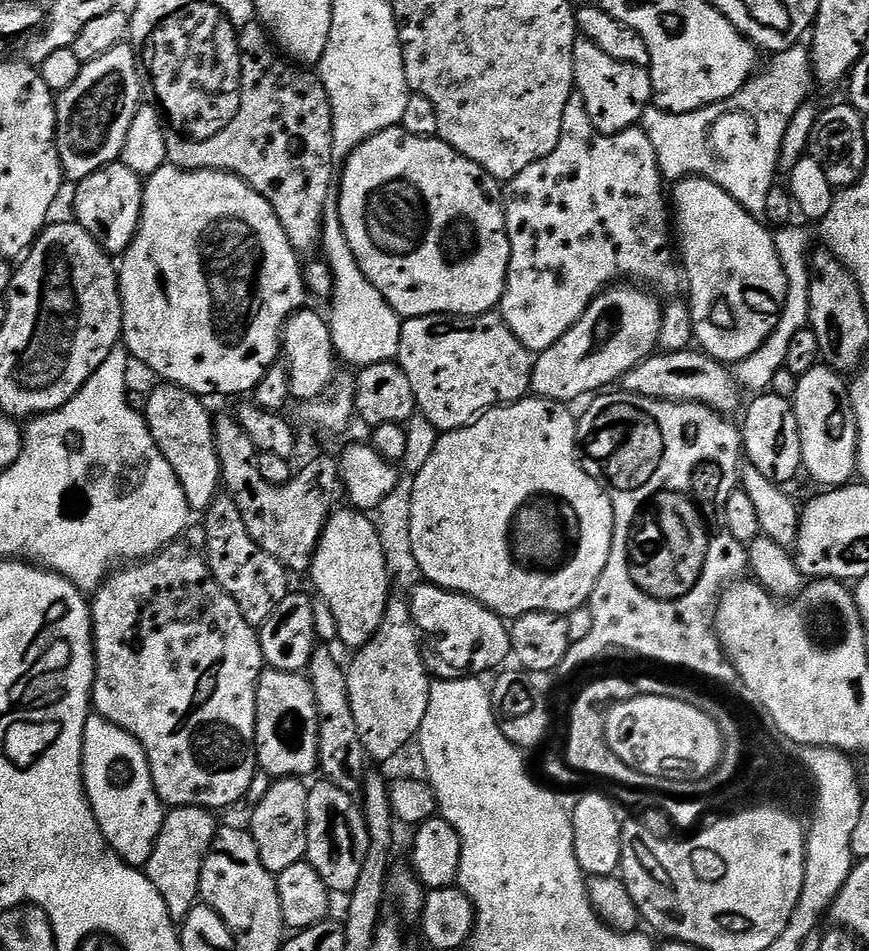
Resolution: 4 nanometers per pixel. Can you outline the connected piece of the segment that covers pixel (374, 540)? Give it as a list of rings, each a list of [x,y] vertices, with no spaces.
[[[344,506],[332,513],[320,535],[310,573],[315,595],[330,608],[337,623],[339,643],[359,650],[374,638],[388,609],[390,581],[382,542],[373,521],[363,511]]]

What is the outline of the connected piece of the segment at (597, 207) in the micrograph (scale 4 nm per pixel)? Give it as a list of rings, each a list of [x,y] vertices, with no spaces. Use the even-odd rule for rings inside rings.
[[[573,94],[570,102],[566,102],[566,110],[562,114],[562,134],[558,146],[554,146],[554,150],[549,156],[526,166],[526,170],[522,170],[522,174],[518,174],[506,184],[504,217],[506,218],[506,230],[510,242],[510,266],[508,267],[508,281],[504,287],[504,297],[500,299],[498,305],[498,315],[504,319],[506,326],[510,326],[514,338],[518,338],[518,342],[522,342],[522,346],[526,346],[528,352],[539,354],[545,352],[550,346],[554,346],[554,342],[558,342],[558,338],[562,338],[562,334],[569,332],[578,322],[578,318],[582,318],[582,314],[586,314],[593,298],[617,282],[635,282],[637,285],[647,286],[653,293],[664,298],[672,298],[677,295],[676,272],[678,276],[678,264],[674,259],[673,245],[672,248],[668,245],[668,236],[670,240],[670,208],[666,203],[666,188],[664,192],[664,187],[666,187],[666,181],[660,175],[654,146],[650,146],[650,138],[646,138],[644,129],[637,126],[627,128],[626,131],[613,136],[602,134],[590,122],[582,98],[579,94]]]

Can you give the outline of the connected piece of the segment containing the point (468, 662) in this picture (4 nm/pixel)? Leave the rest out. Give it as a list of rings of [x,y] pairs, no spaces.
[[[421,582],[411,589],[408,601],[412,620],[421,635],[421,652],[429,673],[437,673],[443,663],[456,671],[453,673],[480,676],[482,672],[499,669],[511,657],[511,631],[505,619],[477,600]]]

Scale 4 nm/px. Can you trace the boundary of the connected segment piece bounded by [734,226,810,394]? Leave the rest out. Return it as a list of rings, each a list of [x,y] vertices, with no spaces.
[[[784,226],[775,233],[776,253],[782,262],[782,270],[786,274],[788,283],[788,293],[784,308],[780,312],[780,321],[778,326],[770,334],[766,341],[756,353],[750,358],[740,360],[734,366],[734,375],[736,383],[740,385],[745,393],[764,394],[769,391],[774,374],[782,370],[786,362],[786,353],[790,351],[790,338],[794,334],[801,332],[803,328],[808,327],[808,278],[810,275],[810,247],[808,240],[804,237],[804,232],[797,226]]]

